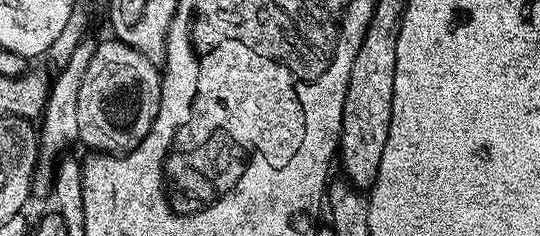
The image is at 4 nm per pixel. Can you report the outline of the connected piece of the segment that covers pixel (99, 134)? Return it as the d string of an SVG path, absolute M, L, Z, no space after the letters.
M115 38L97 43L78 93L78 140L96 154L131 152L150 134L162 98L162 72L150 58Z

